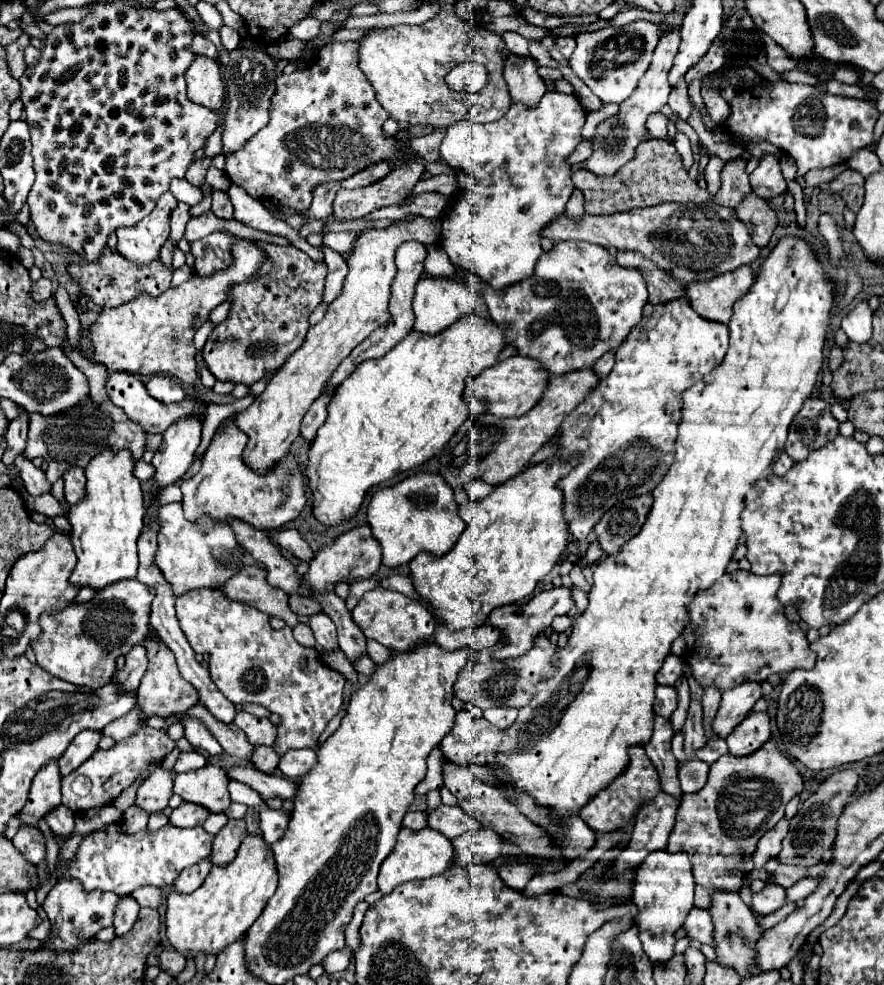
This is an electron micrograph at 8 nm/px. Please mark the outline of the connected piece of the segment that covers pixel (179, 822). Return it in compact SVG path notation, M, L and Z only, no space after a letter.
M182 803L178 809L172 811L170 815L170 823L176 827L196 827L196 825L204 825L204 821L208 819L208 809L204 809L202 805L196 803Z

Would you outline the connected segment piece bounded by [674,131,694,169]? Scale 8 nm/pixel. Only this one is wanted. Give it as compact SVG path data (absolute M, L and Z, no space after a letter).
M676 131L676 137L674 137L676 141L674 141L674 145L676 145L676 149L678 149L678 153L684 157L684 167L686 169L690 169L690 165L694 163L692 161L692 149L690 149L690 139L682 133L682 131Z

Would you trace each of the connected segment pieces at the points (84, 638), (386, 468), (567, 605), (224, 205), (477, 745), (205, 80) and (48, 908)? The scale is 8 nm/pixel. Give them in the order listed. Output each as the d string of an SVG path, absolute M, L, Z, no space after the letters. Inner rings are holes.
M124 579L106 585L86 603L70 601L60 611L44 613L40 617L42 633L36 641L32 641L38 665L50 675L74 685L106 685L116 671L116 659L146 639L152 599L154 591L150 587L142 585L138 579ZM96 671L100 673L98 677Z
M470 313L462 315L456 323L436 335L426 335L412 329L384 357L360 363L356 371L344 383L340 383L332 403L328 405L328 419L318 429L308 453L306 473L314 493L316 519L324 525L336 525L356 515L366 491L372 485L378 485L400 471L408 471L432 459L448 445L456 429L460 429L468 417L482 415L486 411L486 403L472 403L466 399L466 381L476 379L484 369L492 367L504 347L506 325L498 325L490 317L478 317L476 313Z
M552 587L548 591L542 591L538 595L534 595L526 605L504 605L504 607L496 607L488 621L490 625L494 627L500 627L502 633L506 635L508 639L508 645L504 649L500 649L500 653L496 653L496 657L504 659L504 657L518 657L518 655L524 655L530 647L532 647L532 641L538 633L542 633L544 629L548 629L554 621L554 617L560 617L560 615L566 615L570 609L574 607L574 597L572 597L572 587Z
M214 191L212 193L212 213L220 219L232 219L234 217L234 205L226 191Z
M466 709L456 713L452 731L442 739L440 747L448 761L458 765L484 765L496 761L496 753L504 741L504 729L494 727L486 719L472 717Z
M196 55L192 65L186 69L186 85L188 97L198 105L208 109L218 109L222 105L224 87L218 75L218 61L206 55Z
M58 881L46 901L44 901L44 911L48 913L52 927L54 927L54 935L50 941L46 941L44 945L56 951L64 951L64 949L76 949L84 943L88 943L88 939L92 939L100 929L112 925L114 921L114 911L120 903L120 895L114 893L84 893L82 885L78 881Z

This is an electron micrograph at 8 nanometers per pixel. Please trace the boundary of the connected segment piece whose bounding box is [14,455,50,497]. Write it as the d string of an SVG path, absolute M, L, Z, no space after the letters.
M18 455L16 461L14 461L14 467L18 469L18 473L20 473L20 477L22 477L22 481L24 481L26 489L28 489L28 493L32 497L36 497L36 495L40 495L44 491L50 491L50 485L48 485L48 481L44 477L44 471L38 469L28 457Z

